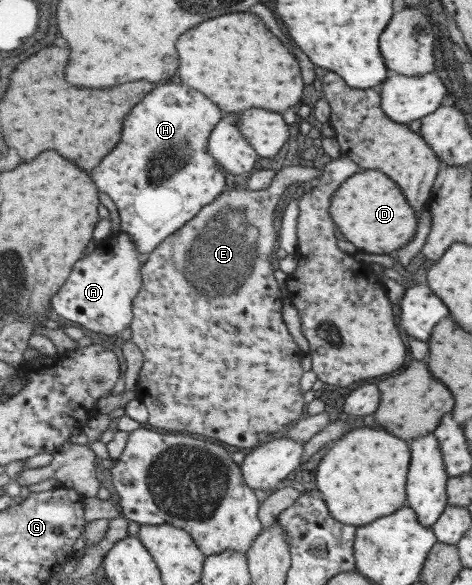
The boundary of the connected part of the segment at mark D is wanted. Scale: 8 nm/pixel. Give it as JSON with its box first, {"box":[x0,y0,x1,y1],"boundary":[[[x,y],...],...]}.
{"box":[333,169,418,254],"boundary":[[[361,169],[358,173],[349,177],[346,185],[342,185],[342,189],[338,188],[337,195],[333,199],[333,216],[337,221],[338,231],[342,233],[344,239],[353,243],[358,251],[394,254],[398,247],[406,245],[414,237],[414,233],[418,229],[418,221],[416,221],[414,211],[410,209],[410,205],[406,203],[404,195],[402,195],[402,191],[398,187],[396,182],[377,169]]]}

